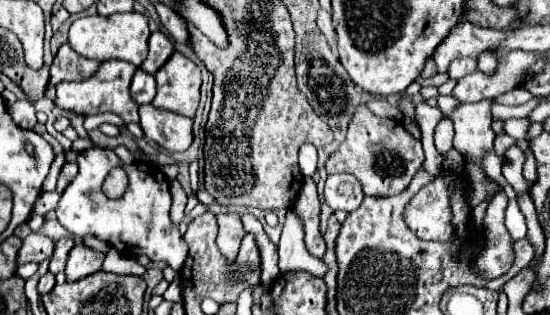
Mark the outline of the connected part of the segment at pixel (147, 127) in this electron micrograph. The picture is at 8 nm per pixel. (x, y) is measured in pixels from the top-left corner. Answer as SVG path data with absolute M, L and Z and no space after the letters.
M153 105L139 107L141 129L147 139L155 141L159 147L175 153L187 151L193 143L193 119L177 115L173 111L163 111Z

